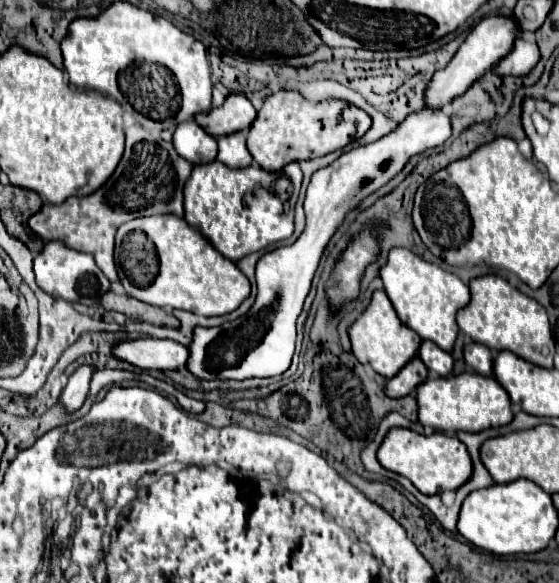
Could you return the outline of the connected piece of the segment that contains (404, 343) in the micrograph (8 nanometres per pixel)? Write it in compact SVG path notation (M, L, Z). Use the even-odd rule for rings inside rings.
M376 291L372 297L372 303L362 313L362 317L350 327L350 341L352 341L352 353L362 365L370 365L378 375L390 379L394 377L414 355L418 355L422 339L418 333L414 333L410 327L402 325L398 319L390 299L384 291Z

